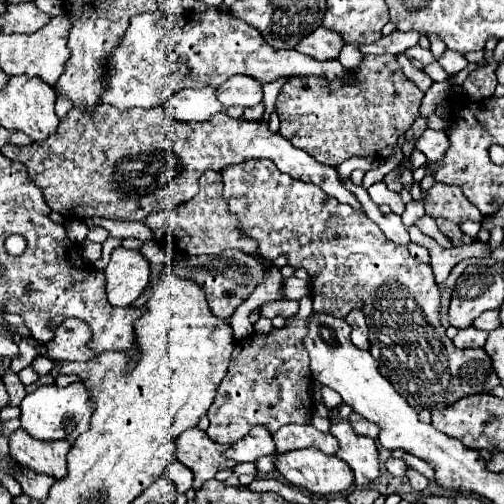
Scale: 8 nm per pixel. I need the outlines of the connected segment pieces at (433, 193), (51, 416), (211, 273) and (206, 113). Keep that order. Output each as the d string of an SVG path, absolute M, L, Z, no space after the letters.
M436 182L429 190L426 199L426 215L450 219L456 225L464 221L482 221L480 211L468 203L462 195L460 187L448 187L444 183Z
M72 383L68 387L58 387L58 385L38 387L34 393L28 393L22 399L20 409L22 409L20 415L22 429L30 433L34 439L42 439L42 441L66 439L70 443L74 443L74 439L88 429L90 417L94 413L90 391L84 383Z
M226 249L218 255L196 255L196 257L186 257L186 261L182 263L174 263L168 265L166 271L174 277L180 279L190 279L196 285L202 287L202 291L206 293L208 299L208 307L212 311L212 315L216 315L218 319L226 321L230 325L230 317L236 311L236 307L248 299L248 295L254 291L254 287L258 283L262 283L262 279L266 277L266 269L262 267L260 261L256 261L252 255L246 255L242 251L234 251L234 249Z
M214 87L206 89L182 89L172 95L164 105L170 121L206 121L222 111L218 99L214 99Z

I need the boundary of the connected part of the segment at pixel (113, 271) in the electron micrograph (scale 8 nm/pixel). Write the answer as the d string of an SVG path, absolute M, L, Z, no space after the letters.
M138 249L112 251L106 273L106 297L114 307L132 305L148 287L150 261Z

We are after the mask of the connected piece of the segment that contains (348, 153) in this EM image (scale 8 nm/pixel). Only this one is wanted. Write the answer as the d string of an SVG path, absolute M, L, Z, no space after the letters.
M364 55L362 63L350 71L352 81L348 85L338 83L338 79L328 81L326 77L294 77L288 79L282 87L276 109L280 115L280 133L286 135L294 143L294 147L304 149L310 153L316 161L338 167L342 161L360 155L360 157L374 157L374 159L386 159L392 155L392 149L398 141L398 137L410 129L410 125L418 117L420 101L424 97L424 91L420 91L398 65L394 55Z

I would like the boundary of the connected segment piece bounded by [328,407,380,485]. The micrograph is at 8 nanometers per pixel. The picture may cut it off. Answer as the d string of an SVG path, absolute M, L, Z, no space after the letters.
M338 407L330 409L330 433L340 443L340 449L336 457L346 461L354 473L356 485L368 485L374 483L380 475L380 461L378 461L378 449L374 439L358 435L348 419L342 419L338 415Z

